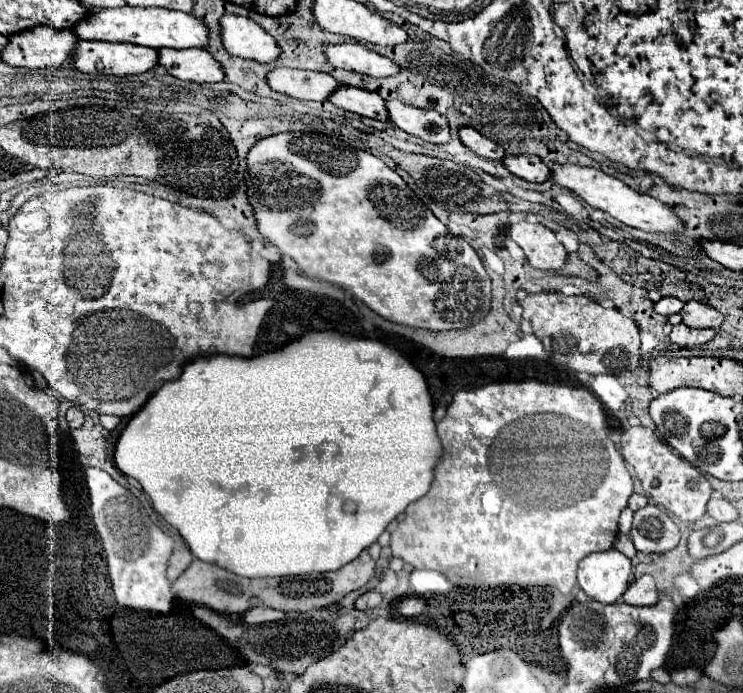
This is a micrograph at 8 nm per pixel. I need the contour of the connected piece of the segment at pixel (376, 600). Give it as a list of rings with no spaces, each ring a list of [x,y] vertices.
[[[366,591],[364,595],[360,595],[360,597],[356,599],[356,609],[360,609],[360,611],[370,611],[370,609],[378,607],[380,603],[382,603],[382,595],[380,595],[380,593],[376,593],[376,591]]]

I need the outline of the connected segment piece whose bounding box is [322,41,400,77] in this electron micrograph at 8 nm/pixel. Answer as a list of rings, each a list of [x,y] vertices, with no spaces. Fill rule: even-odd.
[[[354,41],[336,43],[336,45],[328,43],[328,45],[322,45],[322,51],[326,53],[328,61],[340,69],[366,73],[372,77],[386,77],[400,71],[400,67],[394,61],[378,55],[376,51],[368,49],[362,43],[354,43]]]

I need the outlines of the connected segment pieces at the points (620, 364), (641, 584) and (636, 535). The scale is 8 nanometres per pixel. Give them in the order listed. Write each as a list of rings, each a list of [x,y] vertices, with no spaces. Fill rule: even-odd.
[[[528,293],[518,301],[524,309],[522,317],[530,321],[534,335],[548,345],[550,353],[566,357],[568,365],[576,371],[590,375],[612,373],[620,375],[634,369],[640,361],[640,337],[632,319],[624,317],[618,309],[604,309],[584,295],[568,297],[562,293]],[[548,339],[548,343],[546,343]]]
[[[642,575],[634,583],[630,583],[630,587],[622,595],[622,599],[628,605],[642,605],[642,607],[654,605],[658,601],[658,591],[656,591],[654,579],[650,575]]]
[[[648,503],[634,513],[630,537],[642,553],[666,553],[678,545],[680,531],[664,509]]]

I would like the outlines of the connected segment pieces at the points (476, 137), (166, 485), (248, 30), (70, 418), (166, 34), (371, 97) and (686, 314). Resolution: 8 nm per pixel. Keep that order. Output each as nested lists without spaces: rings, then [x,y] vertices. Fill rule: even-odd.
[[[462,127],[462,129],[458,131],[458,135],[460,135],[460,141],[462,141],[470,151],[474,151],[474,153],[480,155],[480,157],[486,157],[486,159],[492,159],[492,161],[500,161],[500,159],[504,157],[504,149],[502,149],[498,143],[486,139],[484,135],[480,135],[480,133],[478,133],[476,129],[472,129],[472,127]]]
[[[308,331],[282,349],[250,359],[208,355],[206,359],[186,363],[182,375],[164,383],[128,421],[114,447],[116,467],[144,487],[152,499],[152,507],[180,531],[194,557],[224,567],[240,577],[292,577],[338,571],[350,563],[350,559],[368,549],[390,521],[404,513],[410,503],[422,499],[430,491],[438,459],[442,459],[442,445],[436,433],[434,405],[426,377],[398,349],[378,339],[364,339],[338,331]]]
[[[222,15],[220,19],[222,45],[230,55],[254,59],[260,63],[272,63],[280,55],[280,47],[254,23],[242,15]]]
[[[70,407],[66,411],[66,421],[68,421],[70,429],[78,429],[78,427],[84,425],[84,413],[78,407]]]
[[[118,7],[118,9],[98,9],[88,15],[86,21],[76,23],[72,33],[82,41],[122,41],[122,43],[136,43],[152,49],[160,47],[174,47],[174,49],[188,49],[188,47],[206,47],[208,43],[208,27],[198,23],[188,13],[160,9],[160,7]]]
[[[340,85],[338,91],[334,91],[334,95],[330,95],[328,101],[340,109],[358,113],[362,117],[388,121],[388,111],[384,107],[384,99],[372,91],[358,89],[352,85]]]
[[[688,301],[682,307],[680,315],[682,315],[682,323],[694,329],[720,329],[724,319],[724,315],[718,309],[702,301]]]

